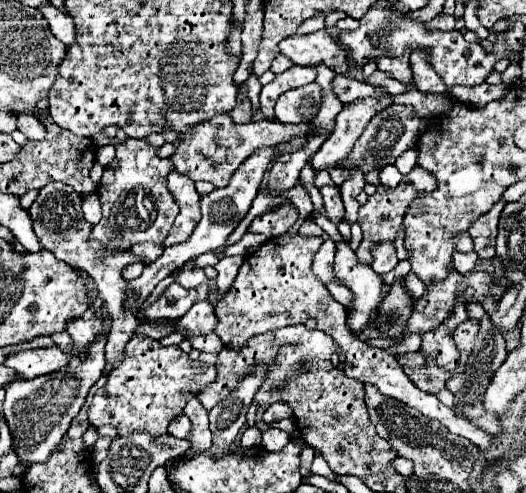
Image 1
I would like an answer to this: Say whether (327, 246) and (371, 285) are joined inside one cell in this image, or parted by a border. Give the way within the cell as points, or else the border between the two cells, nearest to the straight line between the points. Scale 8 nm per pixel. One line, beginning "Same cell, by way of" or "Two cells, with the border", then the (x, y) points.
Two cells, with the border (337, 245), (333, 272), (335, 273), (335, 278), (337, 278), (338, 283)

